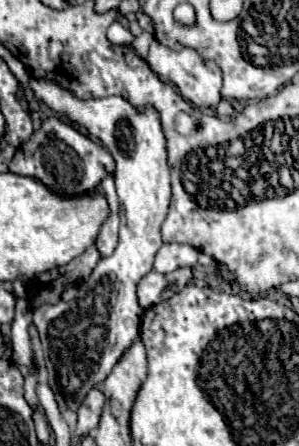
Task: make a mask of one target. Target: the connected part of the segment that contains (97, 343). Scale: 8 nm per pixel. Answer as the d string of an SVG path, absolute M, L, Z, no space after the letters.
M31 79L31 89L37 99L45 101L53 111L65 113L71 121L87 127L101 139L115 159L115 185L119 195L119 245L109 259L101 259L93 269L83 291L69 303L43 303L33 307L33 323L39 331L49 385L59 407L65 405L77 411L79 403L93 385L101 383L125 349L137 341L143 309L137 303L135 285L153 269L155 253L161 243L161 223L169 209L171 181L167 165L167 139L153 105L135 107L123 97L77 99L53 81Z

